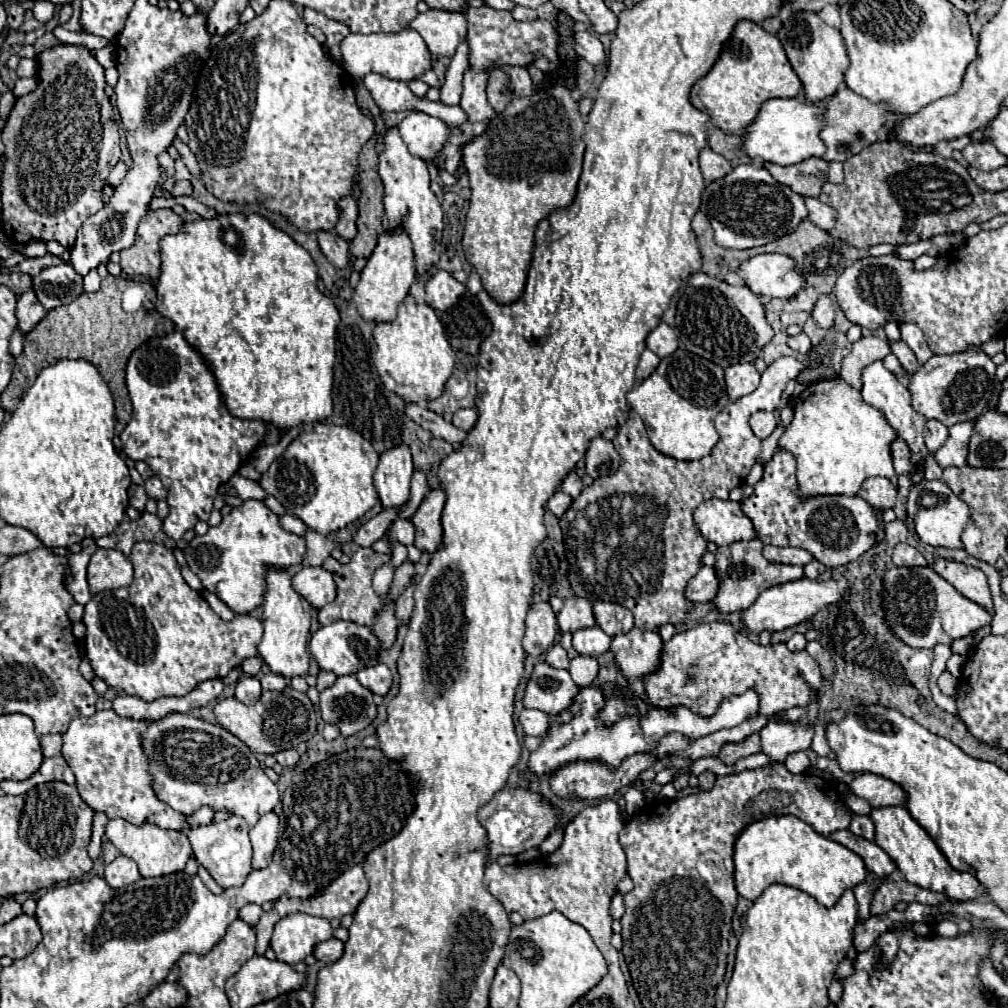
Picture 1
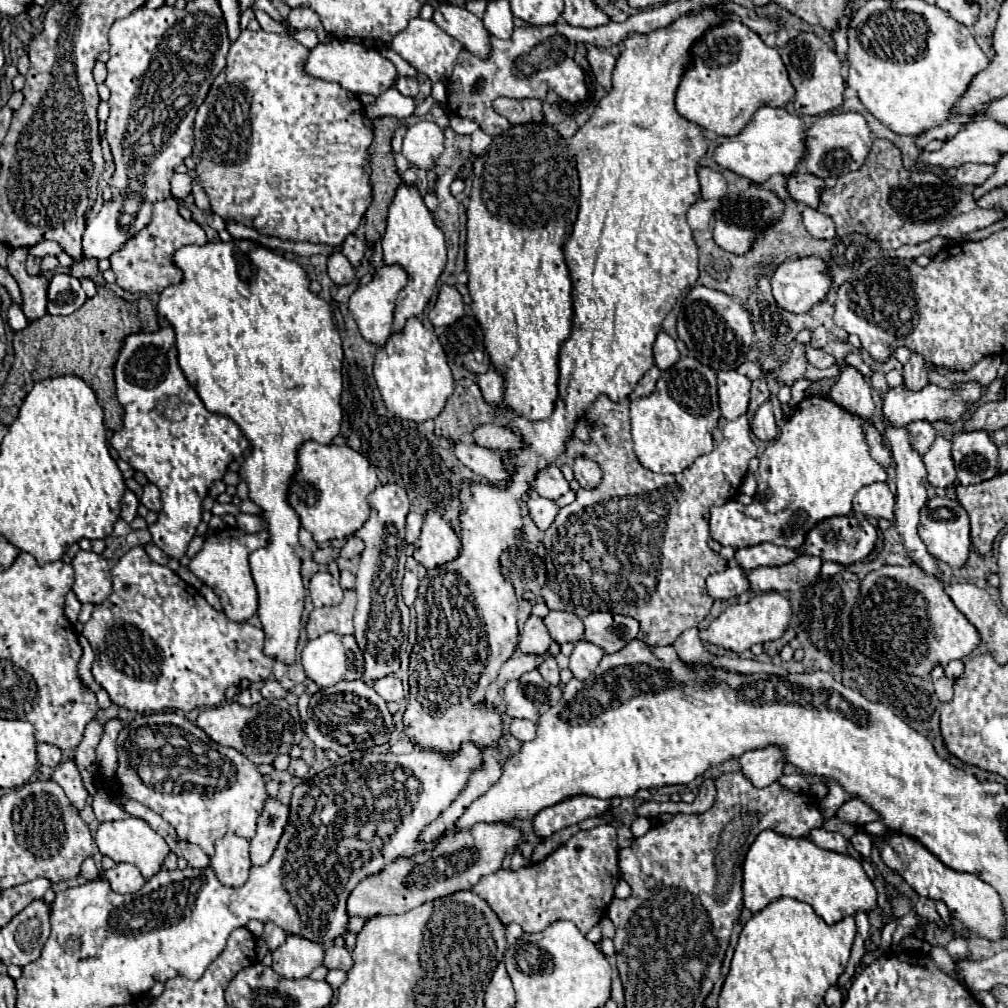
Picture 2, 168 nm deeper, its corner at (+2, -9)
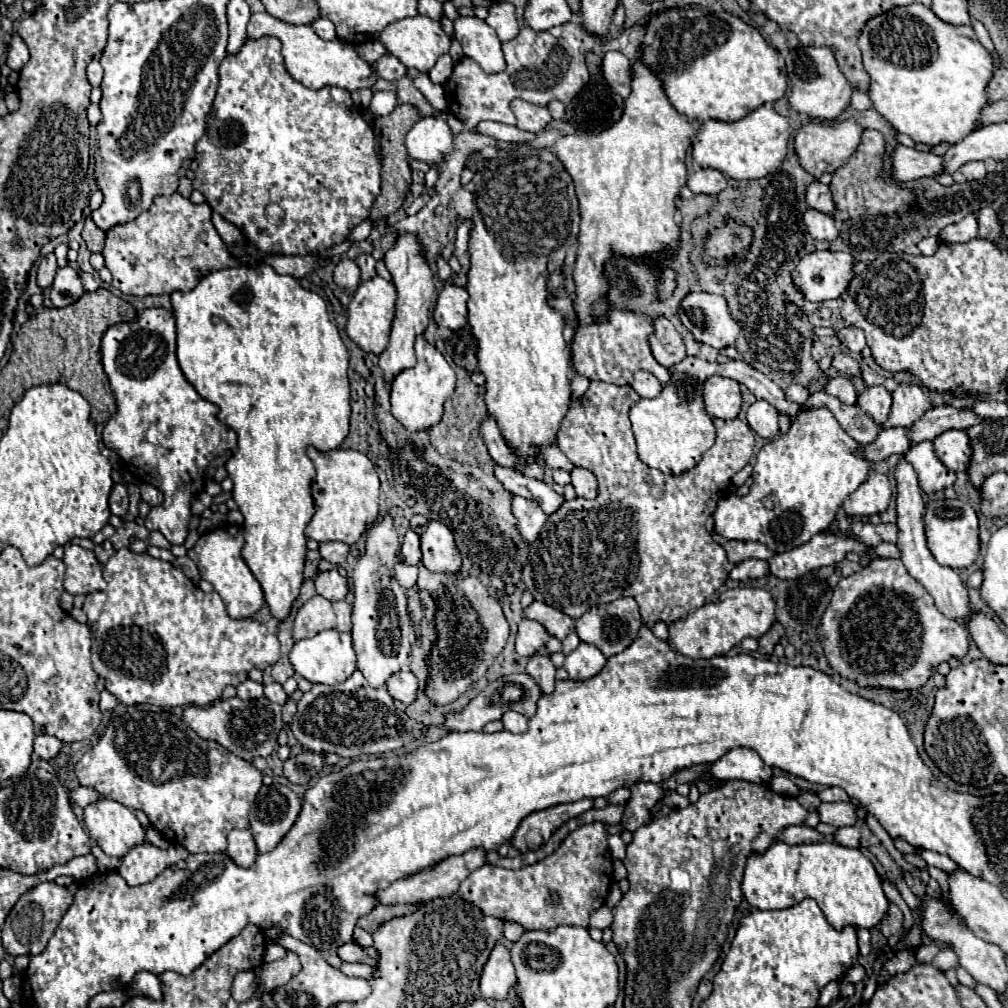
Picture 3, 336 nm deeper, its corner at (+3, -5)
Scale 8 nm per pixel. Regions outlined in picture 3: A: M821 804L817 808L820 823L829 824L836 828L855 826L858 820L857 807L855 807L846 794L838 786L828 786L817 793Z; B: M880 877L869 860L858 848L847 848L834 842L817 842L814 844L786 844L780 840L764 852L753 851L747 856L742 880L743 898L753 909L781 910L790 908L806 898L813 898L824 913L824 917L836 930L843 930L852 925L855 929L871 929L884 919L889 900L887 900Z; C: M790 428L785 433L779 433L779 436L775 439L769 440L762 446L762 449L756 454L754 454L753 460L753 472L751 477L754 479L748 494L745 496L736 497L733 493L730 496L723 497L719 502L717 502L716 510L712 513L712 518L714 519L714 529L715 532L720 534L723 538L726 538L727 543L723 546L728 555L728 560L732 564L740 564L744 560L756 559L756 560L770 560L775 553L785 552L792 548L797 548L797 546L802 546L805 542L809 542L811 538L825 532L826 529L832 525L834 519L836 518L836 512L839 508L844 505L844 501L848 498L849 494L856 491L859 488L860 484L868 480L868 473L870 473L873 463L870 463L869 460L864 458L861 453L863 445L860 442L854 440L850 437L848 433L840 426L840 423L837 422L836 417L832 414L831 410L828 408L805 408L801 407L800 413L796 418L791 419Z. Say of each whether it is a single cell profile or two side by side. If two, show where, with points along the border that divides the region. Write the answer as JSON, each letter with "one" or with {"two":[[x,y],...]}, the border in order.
{"A":{"two":[[849,801],[835,801],[821,802]]},"B":"one","C":{"two":[[727,540],[761,541],[774,553]]}}

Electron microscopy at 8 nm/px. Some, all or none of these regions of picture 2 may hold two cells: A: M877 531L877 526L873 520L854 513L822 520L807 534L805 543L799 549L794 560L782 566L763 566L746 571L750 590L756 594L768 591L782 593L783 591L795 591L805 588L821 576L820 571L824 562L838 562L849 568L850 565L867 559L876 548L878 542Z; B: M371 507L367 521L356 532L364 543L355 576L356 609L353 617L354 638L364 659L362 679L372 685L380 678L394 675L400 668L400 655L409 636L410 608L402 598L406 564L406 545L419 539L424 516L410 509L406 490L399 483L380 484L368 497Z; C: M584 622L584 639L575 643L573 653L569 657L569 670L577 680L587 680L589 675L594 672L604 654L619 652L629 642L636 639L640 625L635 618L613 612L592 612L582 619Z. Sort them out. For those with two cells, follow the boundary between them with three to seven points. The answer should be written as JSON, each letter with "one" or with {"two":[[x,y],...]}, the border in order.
{"A":{"two":[[798,553],[816,554],[824,561]]},"B":{"two":[[410,509],[406,514],[404,523],[404,540],[406,544]]},"C":{"two":[[584,639],[598,645],[605,653]]}}

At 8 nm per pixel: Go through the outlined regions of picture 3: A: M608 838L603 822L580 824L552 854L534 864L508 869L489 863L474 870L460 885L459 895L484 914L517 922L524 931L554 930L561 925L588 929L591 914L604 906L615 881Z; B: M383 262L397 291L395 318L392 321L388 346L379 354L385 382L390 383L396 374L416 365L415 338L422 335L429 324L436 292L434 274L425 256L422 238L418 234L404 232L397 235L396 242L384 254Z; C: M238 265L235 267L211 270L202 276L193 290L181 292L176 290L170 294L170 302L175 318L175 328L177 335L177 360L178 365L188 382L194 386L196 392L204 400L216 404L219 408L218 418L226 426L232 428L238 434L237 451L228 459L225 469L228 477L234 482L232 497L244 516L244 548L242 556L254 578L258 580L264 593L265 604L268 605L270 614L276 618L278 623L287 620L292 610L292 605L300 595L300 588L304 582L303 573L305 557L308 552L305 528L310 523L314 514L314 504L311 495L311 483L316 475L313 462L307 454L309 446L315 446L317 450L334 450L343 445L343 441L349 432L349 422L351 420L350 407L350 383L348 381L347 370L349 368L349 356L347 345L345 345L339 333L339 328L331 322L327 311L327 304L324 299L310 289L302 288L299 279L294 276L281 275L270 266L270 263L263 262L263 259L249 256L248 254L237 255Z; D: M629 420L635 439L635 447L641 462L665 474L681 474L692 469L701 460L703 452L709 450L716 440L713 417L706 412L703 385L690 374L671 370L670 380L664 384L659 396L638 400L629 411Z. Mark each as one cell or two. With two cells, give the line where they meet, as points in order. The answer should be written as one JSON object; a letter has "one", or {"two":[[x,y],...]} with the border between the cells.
{"A":"one","B":"one","C":"one","D":"one"}

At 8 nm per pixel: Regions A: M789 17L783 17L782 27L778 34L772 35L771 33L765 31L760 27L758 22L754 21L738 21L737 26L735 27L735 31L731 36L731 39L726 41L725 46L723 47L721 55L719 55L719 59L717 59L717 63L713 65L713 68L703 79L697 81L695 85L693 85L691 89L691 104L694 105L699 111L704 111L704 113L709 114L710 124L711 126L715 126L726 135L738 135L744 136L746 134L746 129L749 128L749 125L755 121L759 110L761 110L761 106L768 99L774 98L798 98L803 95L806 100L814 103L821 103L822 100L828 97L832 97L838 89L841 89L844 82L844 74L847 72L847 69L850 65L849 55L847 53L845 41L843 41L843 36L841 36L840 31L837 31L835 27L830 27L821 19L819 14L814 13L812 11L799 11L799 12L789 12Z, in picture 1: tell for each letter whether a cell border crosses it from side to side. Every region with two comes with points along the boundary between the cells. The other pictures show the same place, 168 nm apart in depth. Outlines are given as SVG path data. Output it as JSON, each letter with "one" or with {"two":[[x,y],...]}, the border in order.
{"A":{"two":[[776,35],[788,63],[802,84],[802,94]]}}

